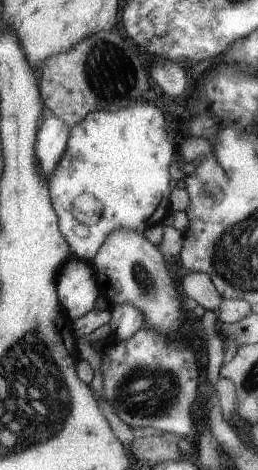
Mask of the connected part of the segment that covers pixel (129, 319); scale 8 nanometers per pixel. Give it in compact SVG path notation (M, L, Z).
M131 302L111 307L109 327L112 338L126 340L145 326L143 312Z

